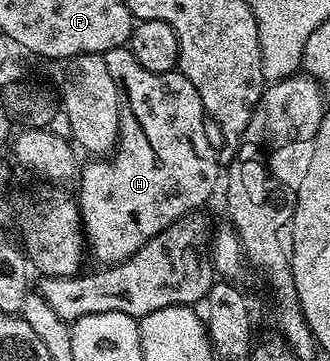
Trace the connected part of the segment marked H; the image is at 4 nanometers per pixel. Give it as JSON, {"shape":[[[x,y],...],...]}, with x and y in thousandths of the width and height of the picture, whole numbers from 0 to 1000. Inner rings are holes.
{"shape":[[[385,130],[327,136],[312,155],[324,197],[336,205],[336,219],[348,219],[348,241],[367,266],[367,363],[339,427],[342,446],[270,440],[261,457],[255,449],[239,479],[239,576],[252,643],[276,681],[276,712],[309,723],[309,737],[339,740],[358,723],[379,723],[409,706],[421,684],[433,684],[470,651],[497,645],[518,618],[612,576],[609,565],[642,540],[645,521],[658,512],[658,424],[621,360],[627,316],[615,274],[603,274],[603,252],[591,252],[579,219],[567,219],[545,197],[445,197],[445,186],[421,186],[421,172]]]}

